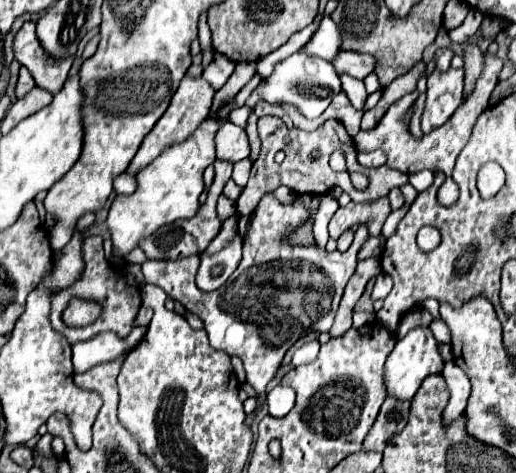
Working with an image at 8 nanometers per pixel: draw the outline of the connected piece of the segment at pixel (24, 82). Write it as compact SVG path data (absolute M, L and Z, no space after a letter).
M21 67L21 73L19 73L19 81L17 81L17 97L25 97L31 89L35 87L35 79L31 77L31 73L27 71L27 67Z

